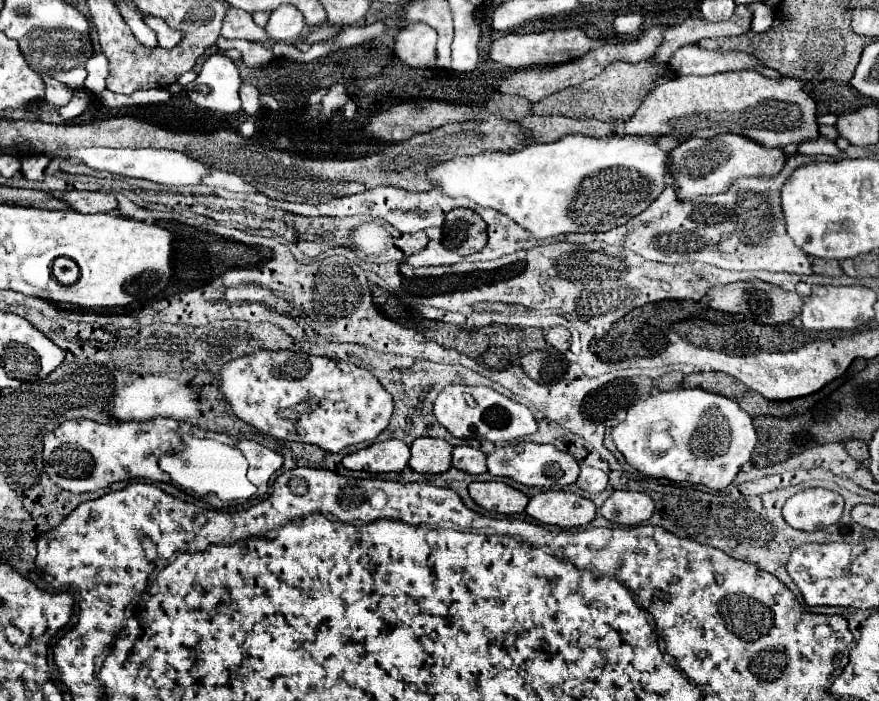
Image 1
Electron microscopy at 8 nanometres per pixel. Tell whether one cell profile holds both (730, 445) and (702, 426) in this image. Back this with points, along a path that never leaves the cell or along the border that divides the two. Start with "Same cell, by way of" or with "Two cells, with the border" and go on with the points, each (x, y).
Same cell, by way of (714, 441)

